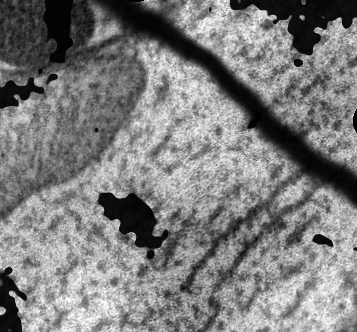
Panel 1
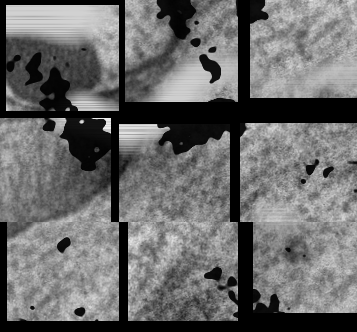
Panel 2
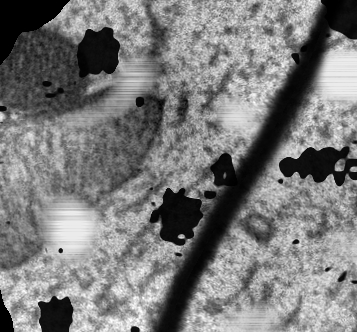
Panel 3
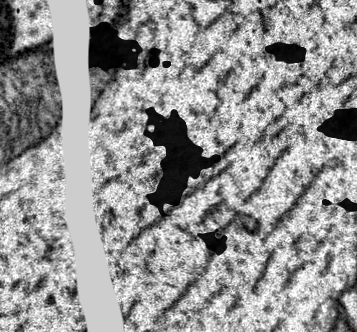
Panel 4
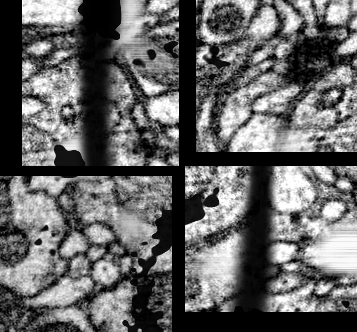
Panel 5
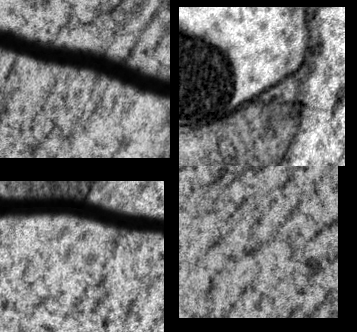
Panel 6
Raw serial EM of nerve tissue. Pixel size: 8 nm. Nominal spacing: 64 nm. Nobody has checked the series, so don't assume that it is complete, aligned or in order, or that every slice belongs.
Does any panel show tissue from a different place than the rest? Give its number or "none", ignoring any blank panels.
5

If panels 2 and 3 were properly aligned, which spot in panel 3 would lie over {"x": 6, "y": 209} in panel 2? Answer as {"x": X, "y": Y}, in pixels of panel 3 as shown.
{"x": 25, "y": 214}

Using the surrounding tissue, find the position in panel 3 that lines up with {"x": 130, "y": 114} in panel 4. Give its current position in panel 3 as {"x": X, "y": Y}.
{"x": 181, "y": 155}

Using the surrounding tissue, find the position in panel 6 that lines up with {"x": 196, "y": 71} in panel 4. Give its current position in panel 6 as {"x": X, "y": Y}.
{"x": 190, "y": 269}

